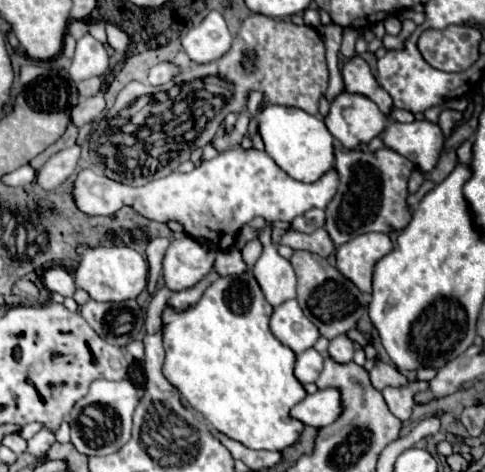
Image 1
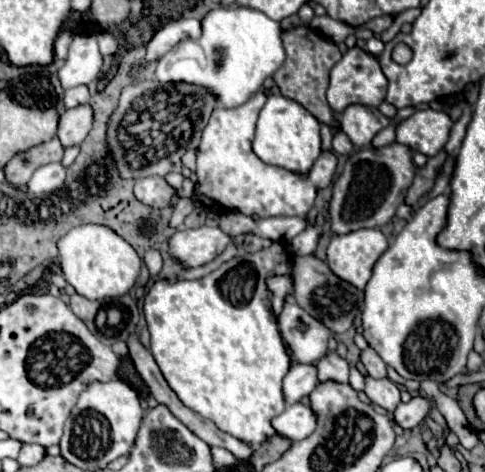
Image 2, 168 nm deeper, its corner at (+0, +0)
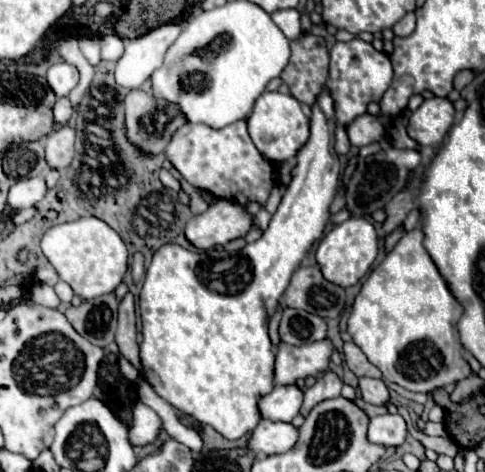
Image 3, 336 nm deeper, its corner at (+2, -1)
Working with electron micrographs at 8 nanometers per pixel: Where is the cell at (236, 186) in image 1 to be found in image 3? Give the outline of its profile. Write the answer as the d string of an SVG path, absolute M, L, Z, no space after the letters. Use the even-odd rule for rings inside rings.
M243 119L217 131L205 125L187 123L175 131L165 153L177 171L197 171L197 189L241 205L251 201L267 203L277 179L275 167L253 147Z

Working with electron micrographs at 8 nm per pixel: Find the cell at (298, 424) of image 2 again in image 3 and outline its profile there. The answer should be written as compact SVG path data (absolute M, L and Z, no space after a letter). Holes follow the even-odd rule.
M259 421L247 439L247 449L255 455L277 455L285 453L297 443L297 429L291 423L269 423Z

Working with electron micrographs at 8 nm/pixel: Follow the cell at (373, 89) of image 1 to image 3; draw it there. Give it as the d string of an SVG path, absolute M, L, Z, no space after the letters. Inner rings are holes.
M353 39L349 43L335 43L329 53L329 59L331 63L327 87L333 93L337 123L341 127L347 127L353 119L367 111L367 105L371 101L379 101L383 97L393 79L393 67L385 53L377 51L371 43L365 43L361 39Z

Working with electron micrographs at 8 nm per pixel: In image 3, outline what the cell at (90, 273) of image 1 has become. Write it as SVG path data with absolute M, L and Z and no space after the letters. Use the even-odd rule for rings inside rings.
M83 217L51 227L41 239L41 249L59 277L69 283L81 299L87 301L113 293L127 271L129 253L123 239L97 217Z

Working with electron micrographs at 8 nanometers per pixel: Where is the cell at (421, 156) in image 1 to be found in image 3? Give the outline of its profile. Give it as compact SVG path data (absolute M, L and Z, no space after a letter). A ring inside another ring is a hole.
M431 97L421 103L417 111L413 111L407 133L411 139L415 139L421 147L431 145L439 147L453 125L455 109L453 103L445 97Z

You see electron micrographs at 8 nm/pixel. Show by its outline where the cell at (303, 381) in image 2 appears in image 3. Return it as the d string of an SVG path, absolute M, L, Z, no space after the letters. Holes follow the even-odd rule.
M275 387L269 395L259 399L257 407L259 407L261 419L289 423L299 413L301 399L303 399L303 393L299 387Z

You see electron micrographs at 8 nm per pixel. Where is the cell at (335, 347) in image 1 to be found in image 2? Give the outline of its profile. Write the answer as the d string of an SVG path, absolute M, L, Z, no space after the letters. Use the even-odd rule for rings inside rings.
M329 352L325 354L319 364L319 382L325 380L335 380L335 382L347 382L349 380L349 362L339 356L337 352Z

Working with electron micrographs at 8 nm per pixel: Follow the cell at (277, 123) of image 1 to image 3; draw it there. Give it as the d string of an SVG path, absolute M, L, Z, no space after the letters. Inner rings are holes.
M265 91L253 105L251 115L247 117L247 131L253 139L253 145L257 151L275 163L291 161L295 153L305 145L309 139L309 117L303 109L303 105L293 97L279 91Z

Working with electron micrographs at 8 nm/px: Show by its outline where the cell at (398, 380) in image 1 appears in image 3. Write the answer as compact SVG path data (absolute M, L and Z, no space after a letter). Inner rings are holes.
M347 341L345 345L343 345L343 357L345 357L345 363L347 363L347 367L357 375L357 377L381 377L381 373L377 371L377 367L373 367L369 361L367 361L367 357L365 357L365 353L353 343L353 341Z

